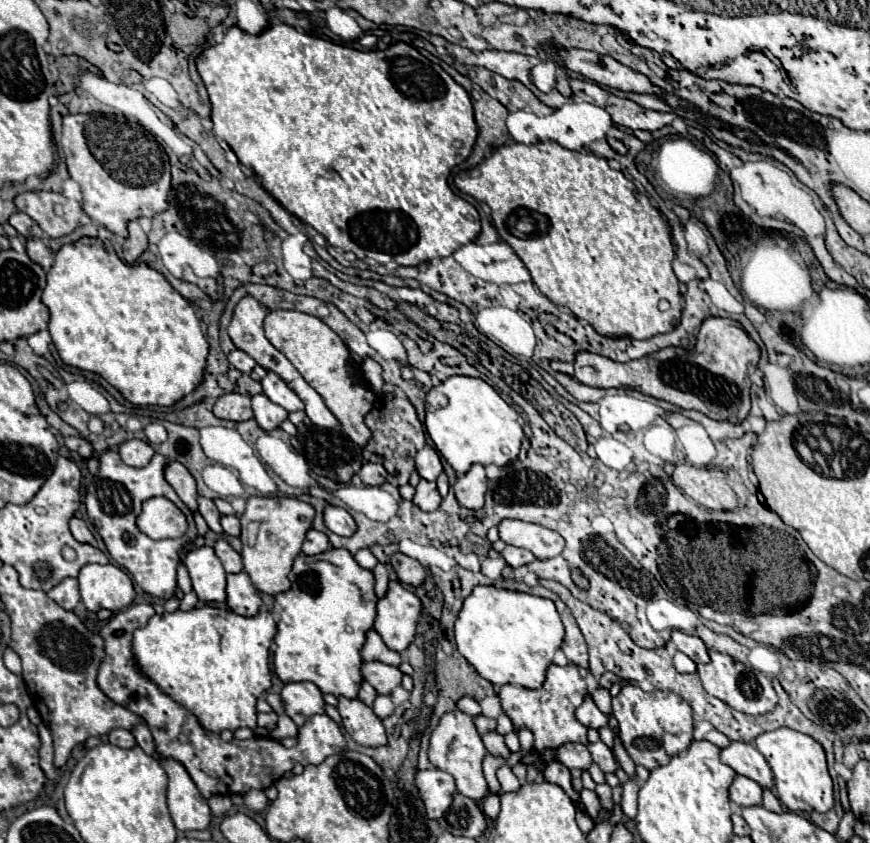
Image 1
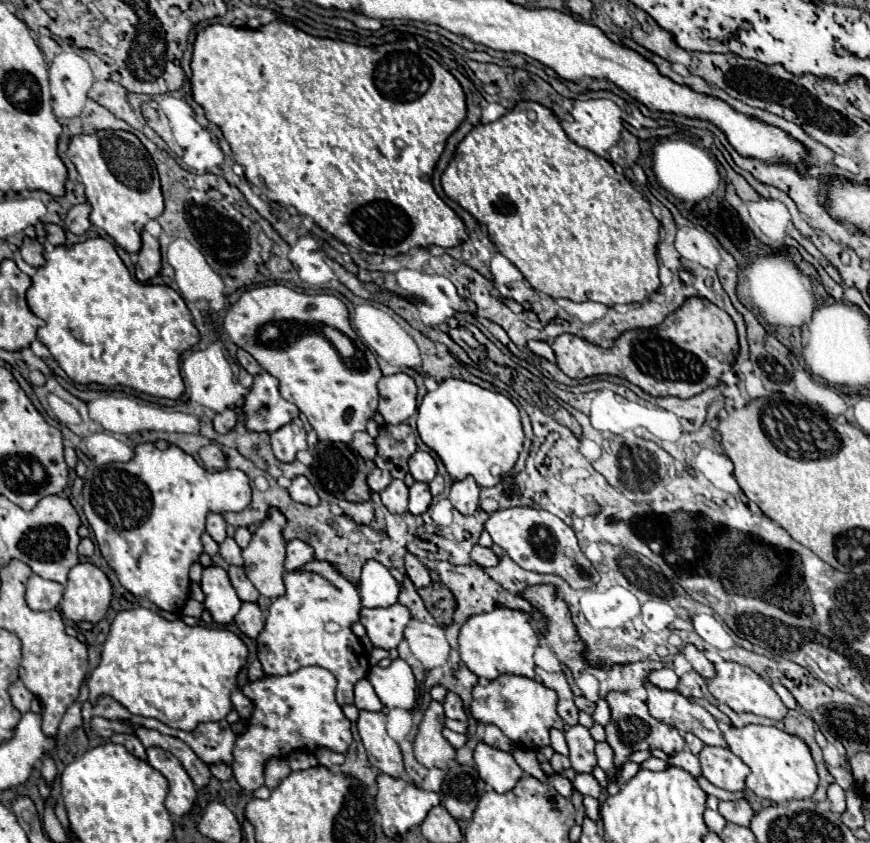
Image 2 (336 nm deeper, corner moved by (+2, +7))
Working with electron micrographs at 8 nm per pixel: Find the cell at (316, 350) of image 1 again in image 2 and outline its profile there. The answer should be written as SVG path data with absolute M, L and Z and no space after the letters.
M356 433L354 435L354 441L352 441L352 447L360 453L360 457L364 461L372 461L376 457L376 443L374 439L368 435L368 433Z

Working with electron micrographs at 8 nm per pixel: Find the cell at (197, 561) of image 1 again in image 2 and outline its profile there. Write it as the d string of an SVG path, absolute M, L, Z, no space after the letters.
M216 565L202 571L202 591L204 591L204 603L196 600L188 600L181 616L193 616L200 618L202 609L208 609L218 625L230 625L234 623L234 615L240 611L242 601L236 597L236 591L232 589L232 583L228 581L228 573Z

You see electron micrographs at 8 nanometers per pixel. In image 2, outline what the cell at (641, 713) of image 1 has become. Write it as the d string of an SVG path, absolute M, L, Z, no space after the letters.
M608 693L606 701L608 701L610 711L612 711L610 723L604 727L606 729L606 743L614 751L614 765L616 767L622 767L632 753L642 751L642 749L662 749L664 753L674 755L686 747L680 731L656 721L648 713L648 707L644 705L644 701L632 699L630 695L624 695L624 693Z

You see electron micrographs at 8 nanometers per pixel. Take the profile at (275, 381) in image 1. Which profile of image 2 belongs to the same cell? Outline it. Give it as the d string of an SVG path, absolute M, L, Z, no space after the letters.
M262 371L254 377L254 383L244 399L240 421L248 431L274 433L296 419L298 413L298 407L280 395L278 379Z

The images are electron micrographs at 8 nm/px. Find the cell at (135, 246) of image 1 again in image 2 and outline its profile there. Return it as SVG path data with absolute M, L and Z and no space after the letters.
M148 231L142 233L142 249L138 253L138 263L136 263L136 277L138 281L146 283L154 279L162 269L162 255L160 255L160 243L154 239Z

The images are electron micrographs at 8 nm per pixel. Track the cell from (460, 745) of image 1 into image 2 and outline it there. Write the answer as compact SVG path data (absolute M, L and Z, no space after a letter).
M430 701L414 737L414 757L424 767L446 769L448 761L454 759L454 747L442 737L444 719L442 703Z

